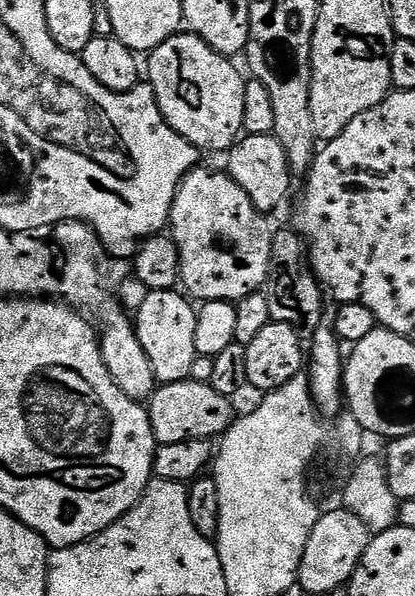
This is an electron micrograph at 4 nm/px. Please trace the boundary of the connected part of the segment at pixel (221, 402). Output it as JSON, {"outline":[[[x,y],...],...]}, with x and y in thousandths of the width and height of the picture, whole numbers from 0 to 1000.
{"outline":[[[463,633],[429,643],[390,643],[354,673],[369,733],[381,745],[453,737],[520,738],[559,713],[566,691],[554,664],[518,659],[501,643],[475,643]]]}

